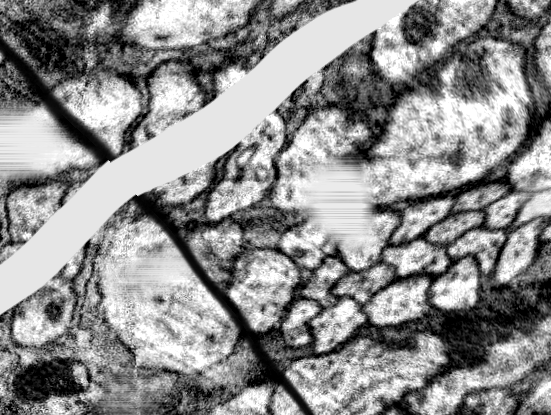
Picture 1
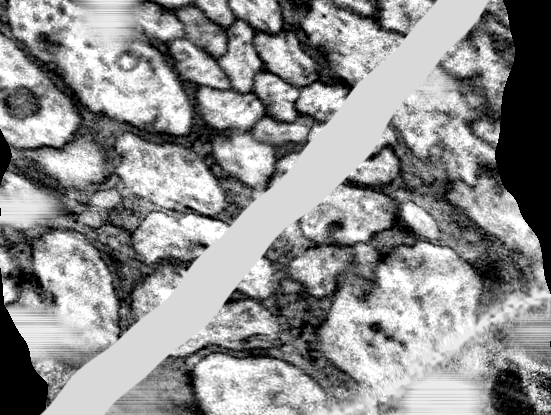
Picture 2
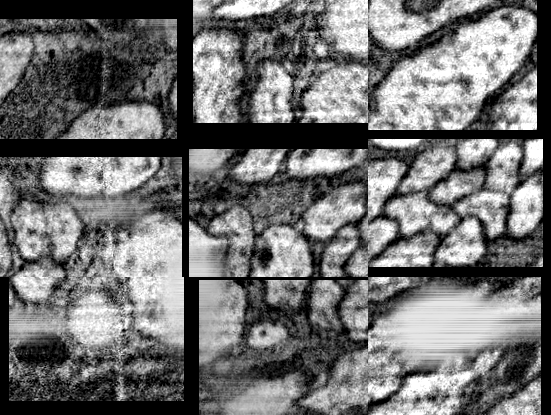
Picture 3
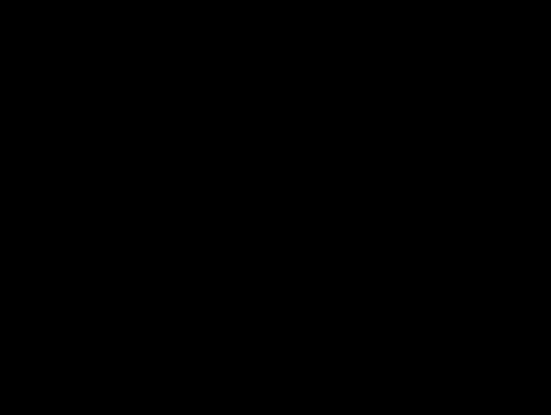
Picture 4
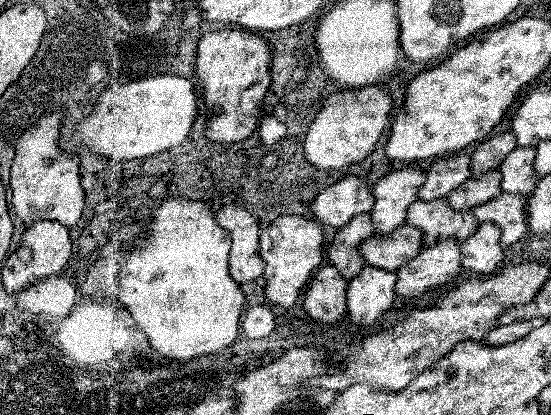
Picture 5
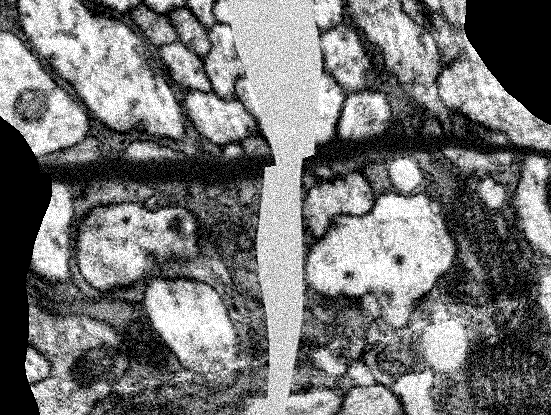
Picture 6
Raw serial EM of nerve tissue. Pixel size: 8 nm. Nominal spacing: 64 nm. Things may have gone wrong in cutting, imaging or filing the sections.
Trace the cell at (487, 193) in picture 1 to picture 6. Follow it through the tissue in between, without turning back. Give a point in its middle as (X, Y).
(159, 29)

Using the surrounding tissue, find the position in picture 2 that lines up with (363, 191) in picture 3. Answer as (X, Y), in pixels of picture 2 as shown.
(214, 131)

